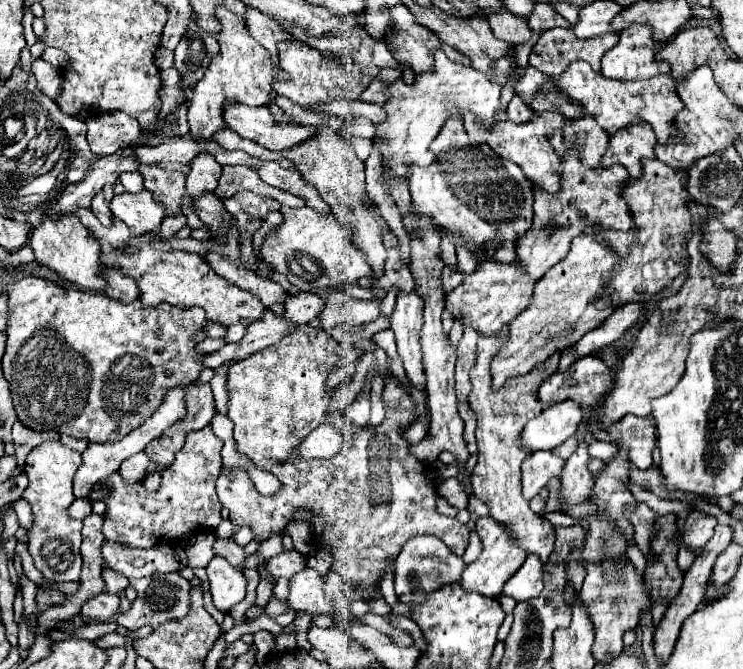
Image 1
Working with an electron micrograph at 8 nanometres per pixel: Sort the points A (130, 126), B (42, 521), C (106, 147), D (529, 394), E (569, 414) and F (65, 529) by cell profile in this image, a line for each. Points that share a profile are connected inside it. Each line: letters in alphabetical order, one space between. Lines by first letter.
A C
B F
D
E

